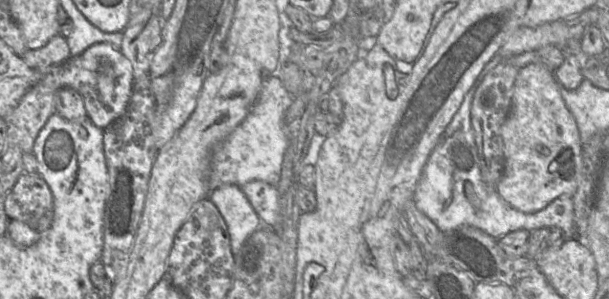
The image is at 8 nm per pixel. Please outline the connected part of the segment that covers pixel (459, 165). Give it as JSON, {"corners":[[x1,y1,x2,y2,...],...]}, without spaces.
{"corners":[[528,51,507,58,495,54,466,93,458,111,432,151,415,190,414,201,417,208,427,215,441,232,447,232,462,225,470,225,500,239,520,229,532,232,539,228,558,227,565,237,576,238,574,202,571,196,562,195,538,212,524,213,509,205,498,194,496,188,489,187,483,181,479,167,475,131,471,123,471,106,478,86,485,75,502,60,520,69,534,59,540,59,537,51]]}

